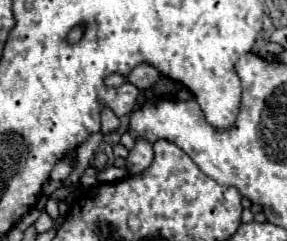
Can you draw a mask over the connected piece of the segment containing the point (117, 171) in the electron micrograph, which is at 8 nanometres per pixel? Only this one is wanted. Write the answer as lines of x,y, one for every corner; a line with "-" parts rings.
106,166
102,172
96,174
96,180
98,182
116,182
116,180
122,180
126,178
128,172
124,168
118,168
118,166

